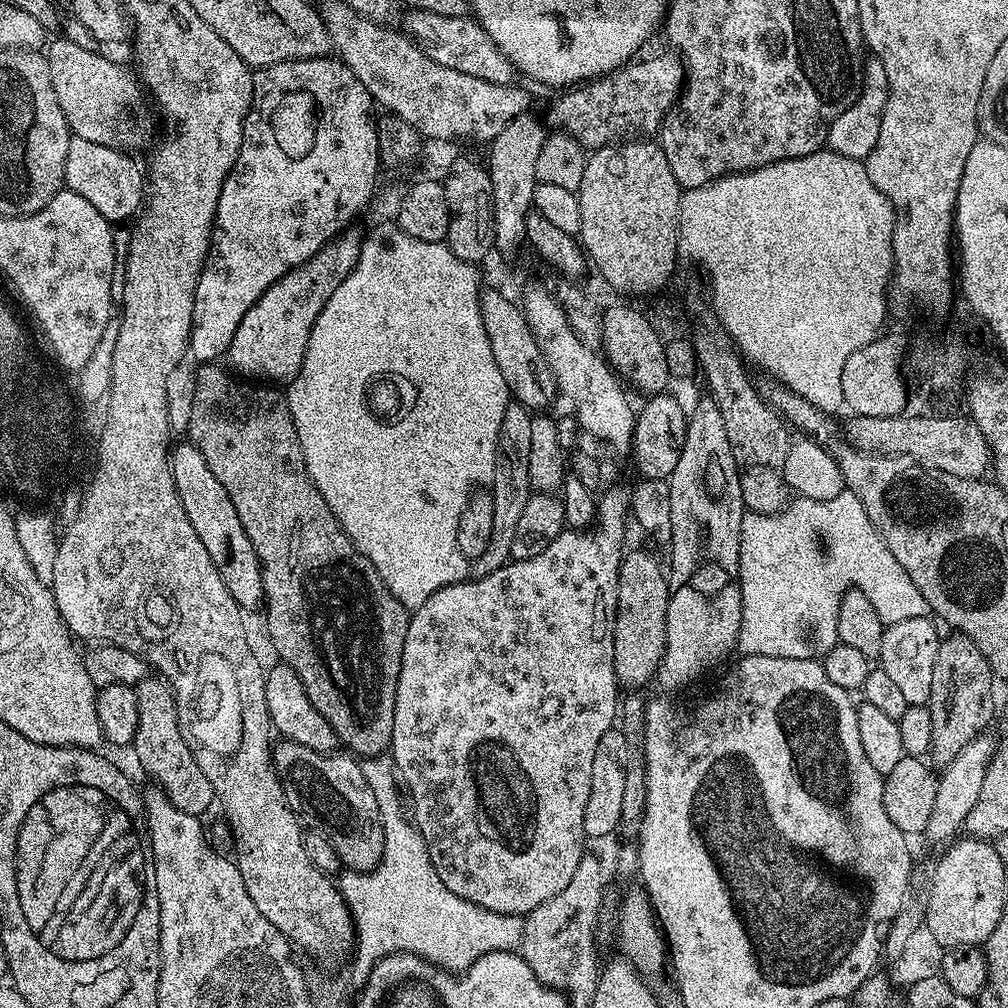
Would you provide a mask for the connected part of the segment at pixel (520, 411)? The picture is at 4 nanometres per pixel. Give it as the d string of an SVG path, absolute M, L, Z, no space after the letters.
M515 400L509 401L505 417L499 430L498 446L495 452L495 470L490 481L492 498L491 536L486 550L473 557L469 563L469 575L478 580L492 574L509 563L512 557L511 543L514 542L515 528L518 526L523 508L532 495L529 486L529 456L531 445L531 411Z

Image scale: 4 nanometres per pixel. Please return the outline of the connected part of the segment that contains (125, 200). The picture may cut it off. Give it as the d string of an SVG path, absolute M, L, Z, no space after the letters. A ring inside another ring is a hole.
M73 136L66 154L65 185L74 190L74 194L82 194L90 206L98 209L102 218L110 222L131 221L141 211L146 200L145 169L141 165L139 168L132 160L135 159L129 153L119 152L110 146L100 146L98 142L88 142L81 136Z

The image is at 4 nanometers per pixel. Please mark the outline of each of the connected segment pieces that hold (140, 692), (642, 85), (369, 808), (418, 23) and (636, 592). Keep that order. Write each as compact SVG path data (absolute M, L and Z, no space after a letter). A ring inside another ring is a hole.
M149 674L146 679L134 685L138 700L138 730L134 734L131 747L136 748L136 760L157 780L159 791L178 810L199 817L214 804L210 782L195 764L190 747L186 746L179 732L176 699L168 681L156 674Z
M676 54L664 56L661 60L639 60L565 91L561 100L549 106L547 127L567 132L585 150L619 144L629 138L655 137L665 112L676 107L676 101L684 91L684 62Z
M281 739L279 743L280 745L277 743L271 749L271 760L277 778L283 783L285 801L290 810L296 813L297 819L305 829L321 832L328 839L345 869L365 874L371 872L382 858L384 835L378 814L378 802L374 802L374 790L370 790L370 782L366 782L363 767L348 754L340 756L341 754L310 750L286 739Z
M412 10L407 13L403 27L407 35L434 62L450 66L450 70L462 70L462 74L474 74L474 78L486 78L486 82L503 84L513 83L514 69L512 63L494 46L494 42L482 30L475 19L442 18L442 14L430 14L426 10ZM408 27L408 28L407 28Z
M644 548L625 551L620 558L618 606L614 634L614 670L617 681L628 690L652 684L666 650L666 606L668 578L665 569Z

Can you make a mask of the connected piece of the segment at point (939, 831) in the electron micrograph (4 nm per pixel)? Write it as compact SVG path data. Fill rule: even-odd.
M988 734L976 736L974 742L970 742L966 750L958 754L958 758L954 758L954 762L943 765L936 782L934 810L930 810L930 822L926 822L926 830L923 833L927 839L930 838L934 843L943 845L957 835L956 831L959 833L963 829L966 814L970 814L970 810L974 810L974 802L980 800L988 763L996 752L997 741L991 740L990 737L991 735ZM943 840L946 841L943 842Z

